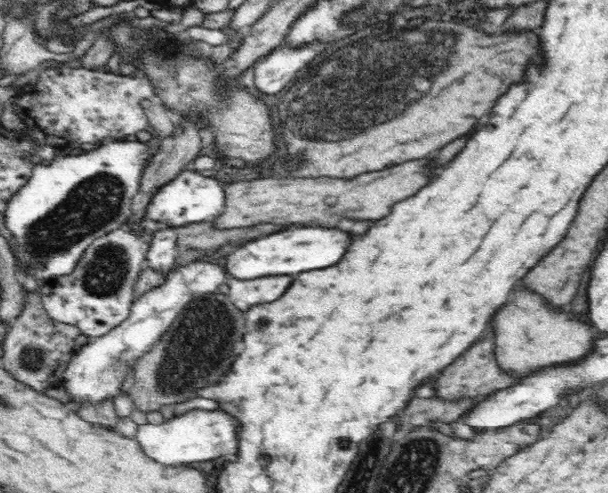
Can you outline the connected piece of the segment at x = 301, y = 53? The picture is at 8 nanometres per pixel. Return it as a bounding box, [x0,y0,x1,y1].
[253,44,326,94]

